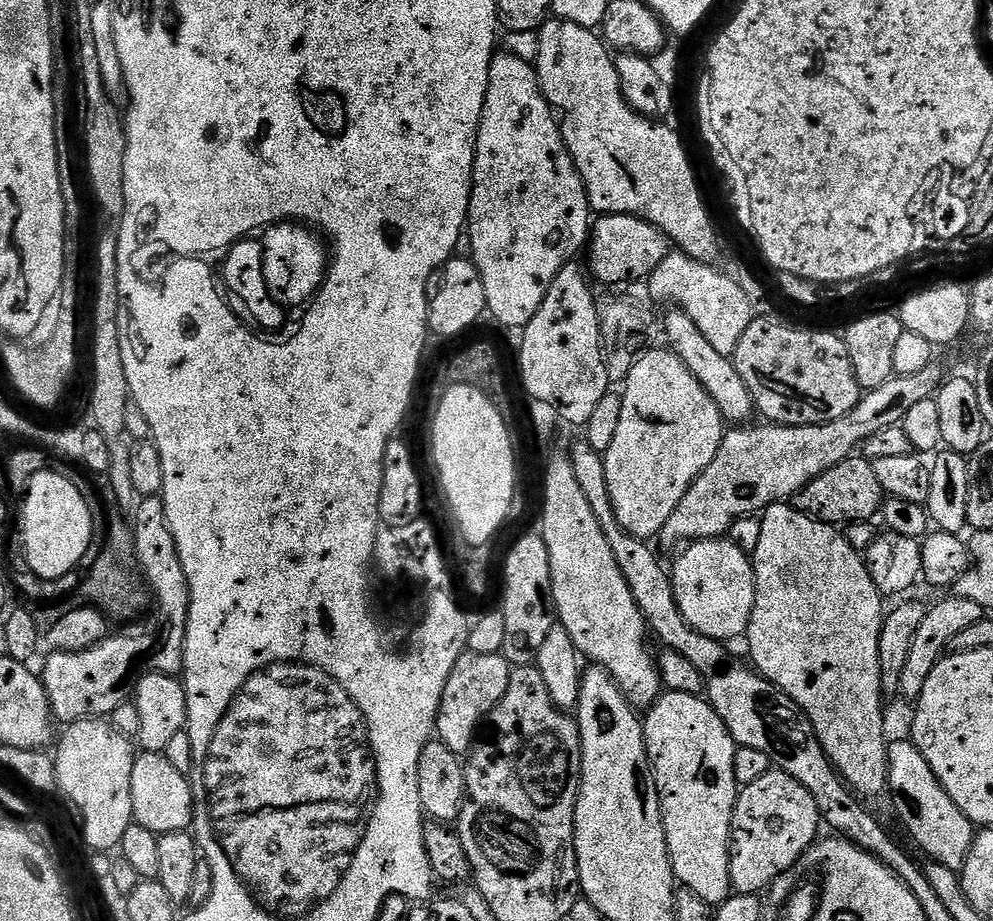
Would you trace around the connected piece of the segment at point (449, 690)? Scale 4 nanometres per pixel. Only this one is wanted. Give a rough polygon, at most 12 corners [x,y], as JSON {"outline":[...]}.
{"outline":[[465,651],[442,690],[435,735],[467,753],[513,665]]}

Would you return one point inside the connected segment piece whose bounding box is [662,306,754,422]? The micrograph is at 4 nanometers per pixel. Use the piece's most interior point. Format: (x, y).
(718, 374)

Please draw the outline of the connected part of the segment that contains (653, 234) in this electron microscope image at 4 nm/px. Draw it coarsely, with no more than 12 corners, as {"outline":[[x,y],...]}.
{"outline":[[637,216],[591,225],[587,271],[601,285],[640,282],[670,241]]}

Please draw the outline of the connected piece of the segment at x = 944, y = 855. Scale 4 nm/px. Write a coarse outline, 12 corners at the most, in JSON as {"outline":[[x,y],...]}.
{"outline":[[911,739],[888,749],[896,816],[959,872],[974,839]]}

